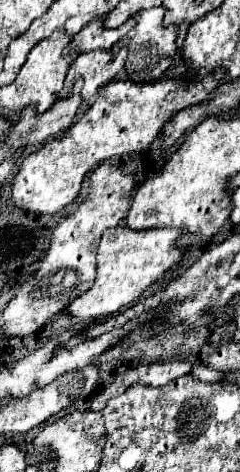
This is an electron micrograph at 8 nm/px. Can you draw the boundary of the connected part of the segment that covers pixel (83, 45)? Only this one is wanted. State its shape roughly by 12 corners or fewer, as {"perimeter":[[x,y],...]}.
{"perimeter":[[102,18],[90,20],[70,42],[78,54],[110,50],[134,20],[110,30]]}

